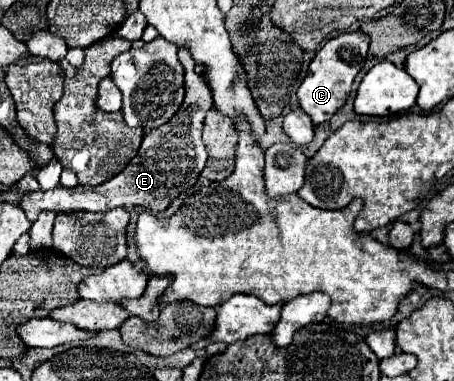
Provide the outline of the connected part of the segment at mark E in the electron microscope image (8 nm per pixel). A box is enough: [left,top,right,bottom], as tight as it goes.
[20,49,212,223]

